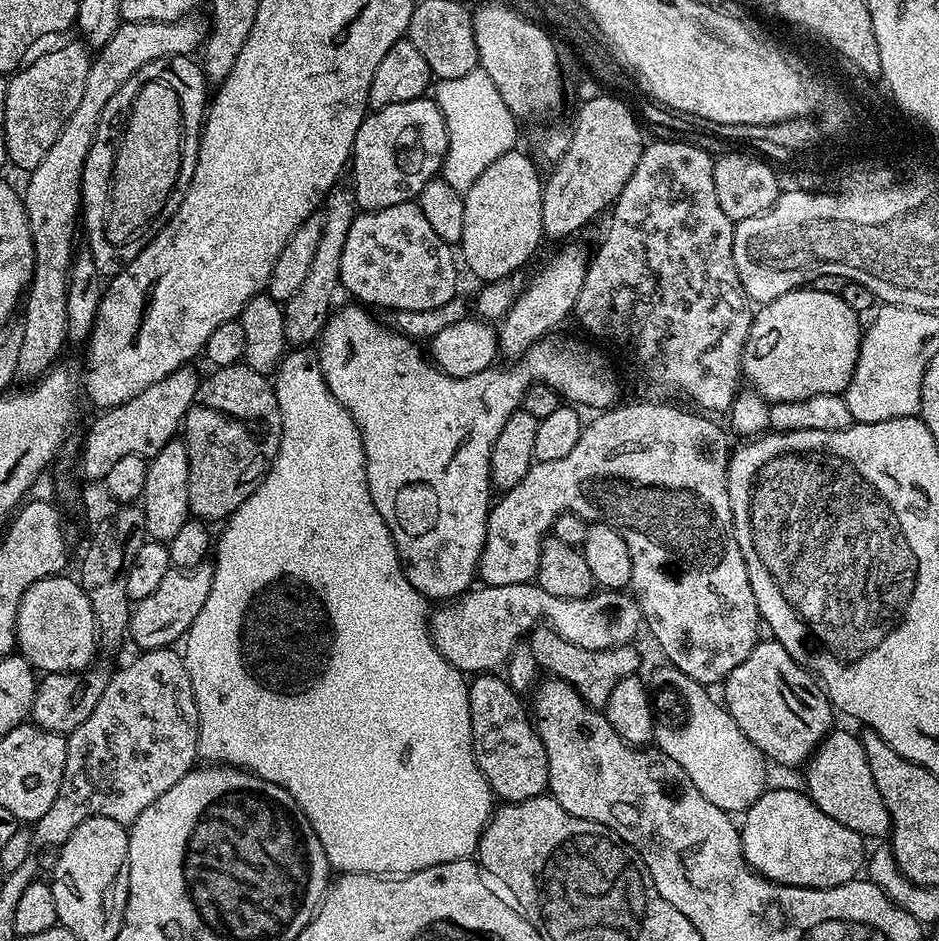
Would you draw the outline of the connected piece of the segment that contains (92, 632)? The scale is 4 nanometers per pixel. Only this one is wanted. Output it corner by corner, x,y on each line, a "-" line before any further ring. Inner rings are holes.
68,574
47,576
22,594
16,615
16,648
40,674
83,672
95,661
92,659
98,653
98,629
90,598
86,598
79,579
71,580

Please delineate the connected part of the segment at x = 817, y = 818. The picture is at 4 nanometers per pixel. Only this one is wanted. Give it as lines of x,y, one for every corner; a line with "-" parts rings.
769,787
742,816
744,860
759,876
799,888
833,888
857,879
866,864
865,837
822,814
803,791

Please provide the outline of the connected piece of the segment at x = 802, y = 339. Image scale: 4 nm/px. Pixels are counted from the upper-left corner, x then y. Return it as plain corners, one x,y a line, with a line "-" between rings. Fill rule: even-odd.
801,286
794,292
787,292
778,298
774,298
769,304
757,307
752,318
750,334
746,338
746,346
744,347
744,353
742,353
742,362
740,363
743,379
746,382
748,379
747,387
751,391
757,392
761,398
772,404
777,404
778,402
798,402
799,400
805,400
818,394
841,395
847,390
850,378
854,374
854,366
858,362
860,338
862,335
862,323
860,324
860,320
861,317
858,313
850,310
850,306
846,306
846,302
840,295
834,292
819,292
815,286

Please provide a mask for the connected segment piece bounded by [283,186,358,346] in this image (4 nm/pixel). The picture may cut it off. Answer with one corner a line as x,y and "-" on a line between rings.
337,186
328,194
322,205
324,225
322,239
318,242
318,251
314,254
314,263
306,274
306,282
283,305
286,322
286,338
292,346
312,346
319,341
324,330
324,322
333,311
332,299
336,296
336,288
341,287
340,267
342,266
342,246
346,246
346,238
350,234
350,226
358,214
356,194
351,187

